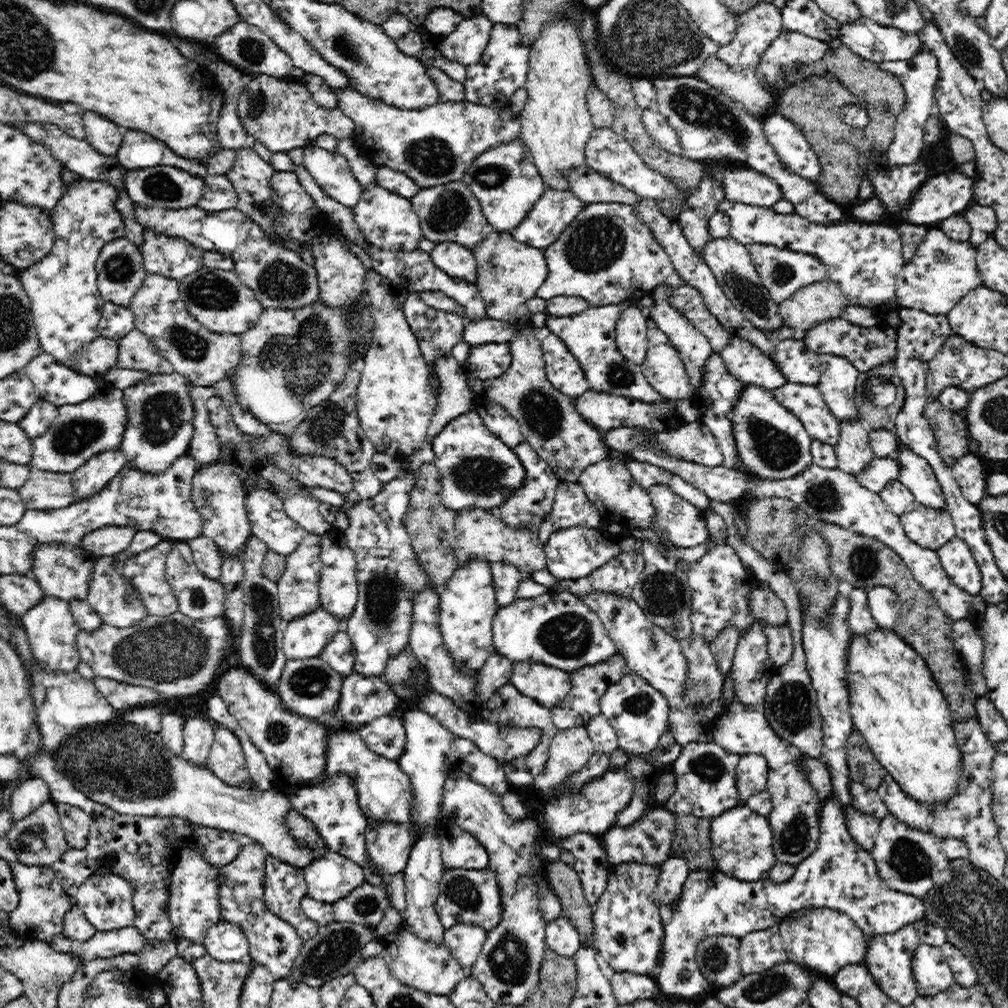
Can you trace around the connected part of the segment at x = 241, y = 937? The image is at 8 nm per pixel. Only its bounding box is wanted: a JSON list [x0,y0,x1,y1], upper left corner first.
[202,920,251,962]

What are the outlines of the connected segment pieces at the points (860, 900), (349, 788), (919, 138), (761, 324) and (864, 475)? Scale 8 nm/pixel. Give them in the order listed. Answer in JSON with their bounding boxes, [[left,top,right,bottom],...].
[[650,791,925,1000],[290,772,370,870],[878,48,940,166],[700,237,783,332],[856,456,900,492]]

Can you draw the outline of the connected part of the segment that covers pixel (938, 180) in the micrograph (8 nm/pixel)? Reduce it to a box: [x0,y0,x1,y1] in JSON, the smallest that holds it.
[901,170,974,226]

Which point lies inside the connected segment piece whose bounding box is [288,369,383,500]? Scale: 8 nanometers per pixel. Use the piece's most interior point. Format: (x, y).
(332, 429)

